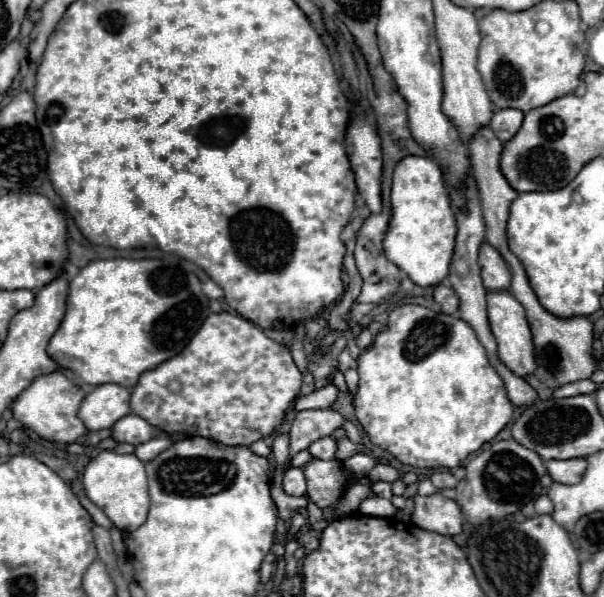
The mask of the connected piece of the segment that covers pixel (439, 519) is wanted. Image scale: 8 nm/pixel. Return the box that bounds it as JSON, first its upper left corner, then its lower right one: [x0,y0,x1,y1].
[412,493,462,535]

